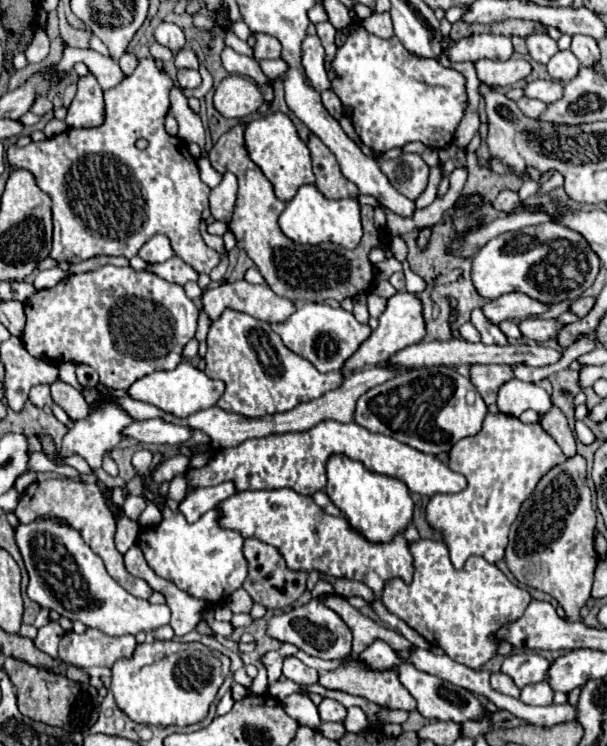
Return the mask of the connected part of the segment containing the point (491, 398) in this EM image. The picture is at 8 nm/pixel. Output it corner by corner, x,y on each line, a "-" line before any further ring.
472,364
470,366
470,382
474,384
476,392
482,396
482,400
490,406
496,402
498,388
512,380
512,368
500,366
500,364

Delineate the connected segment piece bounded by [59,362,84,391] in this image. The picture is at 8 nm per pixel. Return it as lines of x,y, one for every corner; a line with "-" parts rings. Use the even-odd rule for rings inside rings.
63,362
60,364
59,378
61,381
66,382
78,390
84,390
82,385
78,382
75,375
76,365
72,363

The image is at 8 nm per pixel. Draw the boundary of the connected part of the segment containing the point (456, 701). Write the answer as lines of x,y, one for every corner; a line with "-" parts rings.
400,664
400,666
394,666
394,668
398,670
400,682
416,698
418,712
424,718
430,718
430,720
452,720
456,724
462,724
462,722
468,722
468,720
480,720
480,718
484,718
488,714
486,708
480,704
478,696
474,692
470,692
470,690
458,688
458,686
454,686
454,684
438,678
438,676
420,672
420,670
412,668
412,664

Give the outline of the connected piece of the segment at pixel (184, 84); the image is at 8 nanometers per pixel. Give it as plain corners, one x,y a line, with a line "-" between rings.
188,68
178,70
176,80
178,80
178,86
180,86
180,88
198,88
198,86
202,84
200,72
198,72
198,70
188,70

